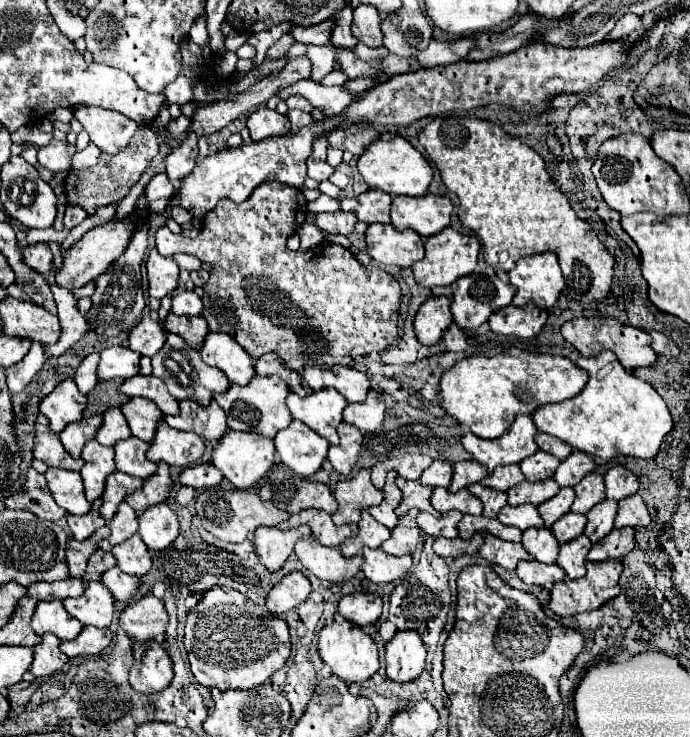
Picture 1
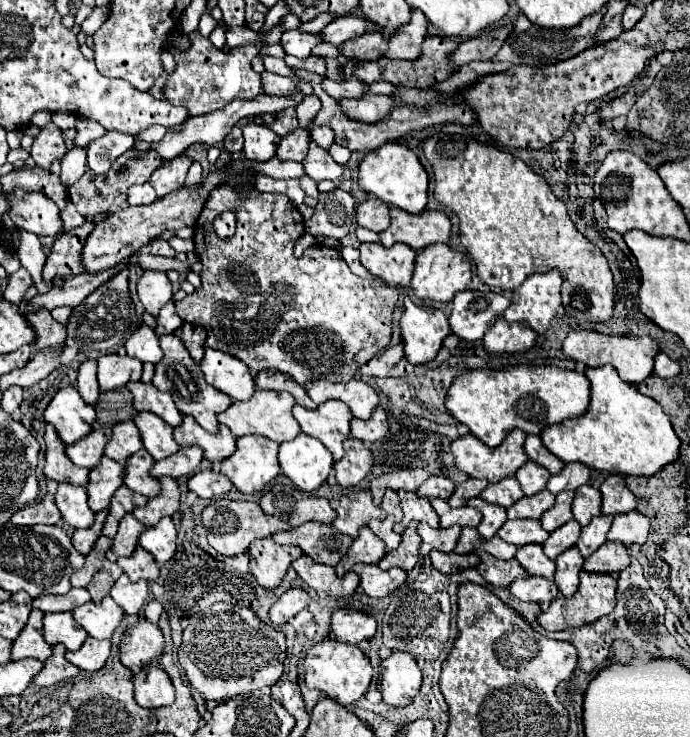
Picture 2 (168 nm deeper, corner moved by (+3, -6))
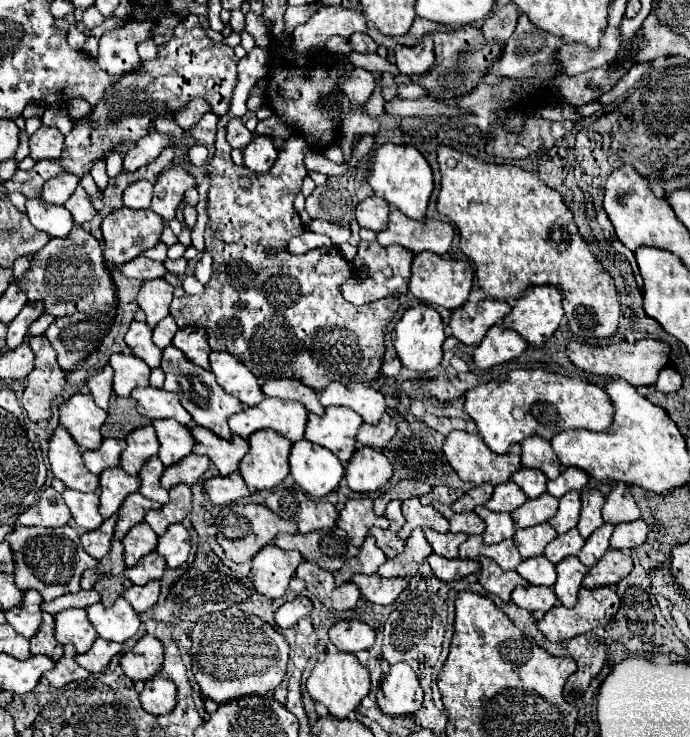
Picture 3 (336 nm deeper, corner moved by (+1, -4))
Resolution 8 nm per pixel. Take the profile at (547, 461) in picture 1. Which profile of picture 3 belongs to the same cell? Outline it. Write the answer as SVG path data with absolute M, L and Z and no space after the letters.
M519 468L511 480L527 494L527 498L537 498L545 492L547 476L535 468Z

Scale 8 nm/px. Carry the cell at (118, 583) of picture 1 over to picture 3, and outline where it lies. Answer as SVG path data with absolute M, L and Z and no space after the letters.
M149 580L143 586L133 584L133 586L125 588L121 596L133 606L135 612L141 614L141 612L145 612L145 610L155 606L155 602L159 598L159 580Z

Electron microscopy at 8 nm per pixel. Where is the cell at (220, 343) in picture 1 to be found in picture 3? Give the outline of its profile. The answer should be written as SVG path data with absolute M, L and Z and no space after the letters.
M211 352L211 372L217 376L217 384L231 396L239 398L245 406L259 404L265 394L257 384L257 378L229 352Z

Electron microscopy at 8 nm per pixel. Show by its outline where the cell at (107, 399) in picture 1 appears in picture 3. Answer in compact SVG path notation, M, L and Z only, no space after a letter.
M111 396L109 400L109 410L107 410L107 422L101 428L101 436L105 438L123 438L127 436L131 430L139 428L139 426L147 426L151 424L151 420L147 420L145 416L141 416L135 408L135 400L129 398L121 398L121 396Z

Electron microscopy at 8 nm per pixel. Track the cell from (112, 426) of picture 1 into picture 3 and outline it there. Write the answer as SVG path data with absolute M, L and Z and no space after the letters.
M143 426L143 428L137 428L133 432L129 432L125 436L125 442L127 442L127 448L123 450L121 454L121 468L127 472L127 474L139 474L141 470L141 464L157 454L157 438L155 438L155 430L151 426Z

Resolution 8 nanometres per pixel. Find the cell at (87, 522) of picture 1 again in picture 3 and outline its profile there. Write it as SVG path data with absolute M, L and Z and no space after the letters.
M117 514L109 516L97 530L85 532L85 534L81 536L81 544L83 544L85 552L87 552L89 556L93 556L95 560L103 558L103 556L109 552L109 542L111 542L111 536L113 536L115 522L117 522Z

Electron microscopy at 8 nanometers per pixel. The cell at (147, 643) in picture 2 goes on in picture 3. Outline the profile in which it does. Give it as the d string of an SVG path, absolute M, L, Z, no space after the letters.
M145 634L137 640L133 650L121 656L121 668L131 680L147 680L161 670L163 664L163 644Z

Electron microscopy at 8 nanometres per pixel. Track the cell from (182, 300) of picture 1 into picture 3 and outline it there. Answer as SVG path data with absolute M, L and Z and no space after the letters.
M169 314L169 316L165 316L165 318L157 324L157 328L153 330L153 342L155 342L159 348L165 348L165 346L171 344L171 340L173 340L173 336L175 336L177 330L179 330L179 326L175 324L173 316Z

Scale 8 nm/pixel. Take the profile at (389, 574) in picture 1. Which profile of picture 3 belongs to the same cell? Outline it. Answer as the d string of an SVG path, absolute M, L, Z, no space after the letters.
M355 574L353 582L357 582L365 600L373 604L391 604L405 588L405 578L383 578L379 574Z

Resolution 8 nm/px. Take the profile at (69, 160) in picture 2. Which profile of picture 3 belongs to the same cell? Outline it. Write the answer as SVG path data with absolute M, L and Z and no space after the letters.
M61 172L55 178L49 178L43 188L43 196L51 204L65 204L65 200L73 194L73 190L79 186L79 176L71 172Z

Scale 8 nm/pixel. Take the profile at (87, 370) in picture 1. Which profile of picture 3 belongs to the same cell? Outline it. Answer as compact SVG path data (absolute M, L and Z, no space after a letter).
M103 366L99 372L93 372L89 378L87 378L87 390L89 394L93 396L95 404L103 410L107 410L107 400L109 396L113 394L113 388L111 388L111 374L113 370L109 366Z

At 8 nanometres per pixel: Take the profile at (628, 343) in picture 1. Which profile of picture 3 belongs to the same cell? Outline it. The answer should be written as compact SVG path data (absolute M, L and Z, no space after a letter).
M643 338L637 342L613 342L609 346L593 346L593 344L583 344L583 342L569 342L567 344L567 356L569 360L591 374L601 374L607 378L621 376L625 378L631 386L651 386L657 382L659 370L667 366L669 362L669 344L653 338Z

